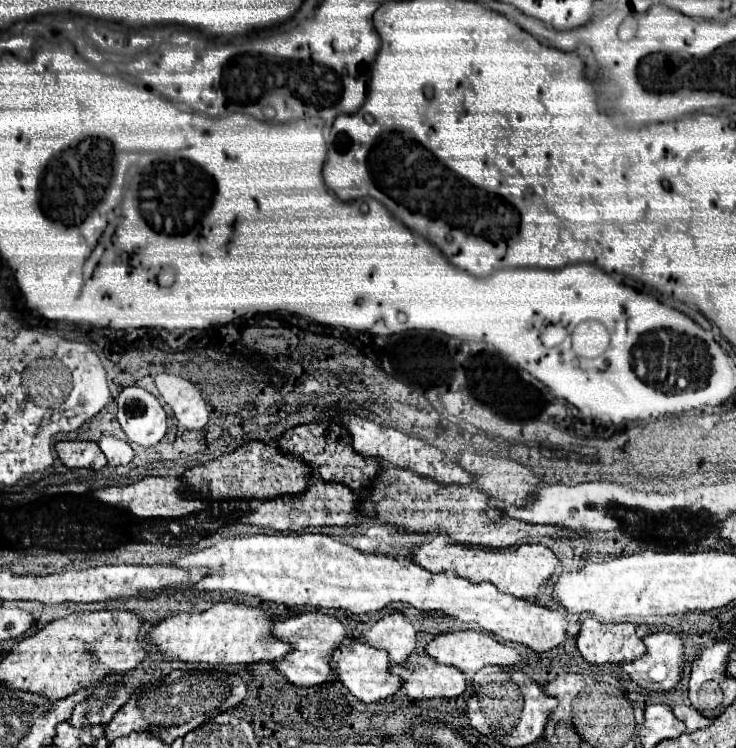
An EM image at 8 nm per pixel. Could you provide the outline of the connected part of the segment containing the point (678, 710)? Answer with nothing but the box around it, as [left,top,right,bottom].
[672,704,712,732]

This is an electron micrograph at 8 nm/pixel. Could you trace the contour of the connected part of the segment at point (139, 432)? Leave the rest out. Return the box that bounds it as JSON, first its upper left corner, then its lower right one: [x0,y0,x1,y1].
[118,386,166,446]

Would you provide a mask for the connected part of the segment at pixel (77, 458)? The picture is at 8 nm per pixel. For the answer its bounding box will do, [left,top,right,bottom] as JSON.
[56,440,106,470]

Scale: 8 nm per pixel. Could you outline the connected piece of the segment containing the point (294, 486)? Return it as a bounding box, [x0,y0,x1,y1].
[182,442,310,500]

